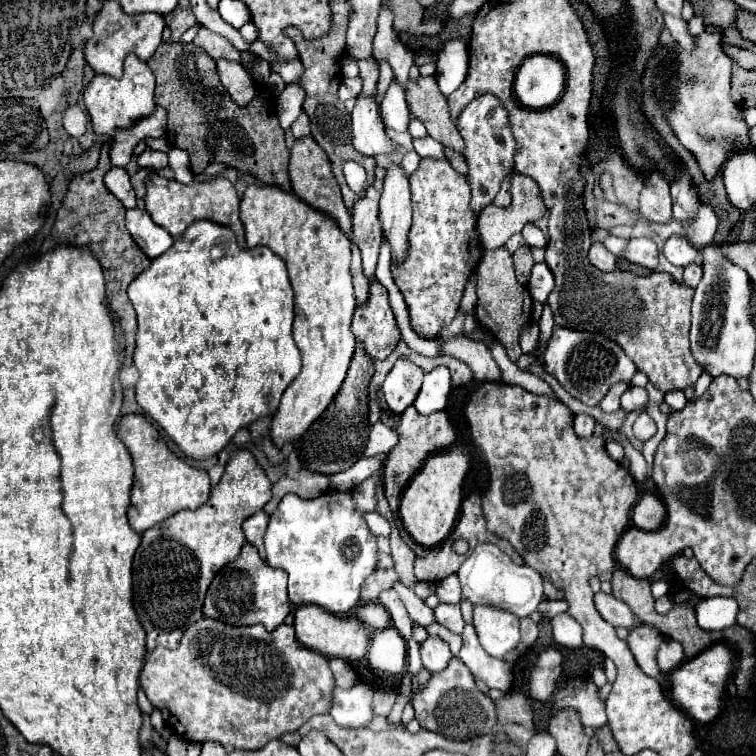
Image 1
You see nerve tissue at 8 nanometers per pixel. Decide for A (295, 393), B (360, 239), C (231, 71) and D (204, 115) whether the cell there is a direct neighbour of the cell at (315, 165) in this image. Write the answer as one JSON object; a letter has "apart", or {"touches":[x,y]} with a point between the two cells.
{"A":{"touches":[321,211]},"B":{"touches":[351,223]},"C":"apart","D":{"touches":[287,170]}}

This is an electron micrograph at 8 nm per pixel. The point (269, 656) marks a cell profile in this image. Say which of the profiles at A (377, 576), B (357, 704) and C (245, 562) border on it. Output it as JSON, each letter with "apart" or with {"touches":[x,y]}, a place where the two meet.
{"A":"apart","B":{"touches":[333,700]},"C":{"touches":[242,625]}}

